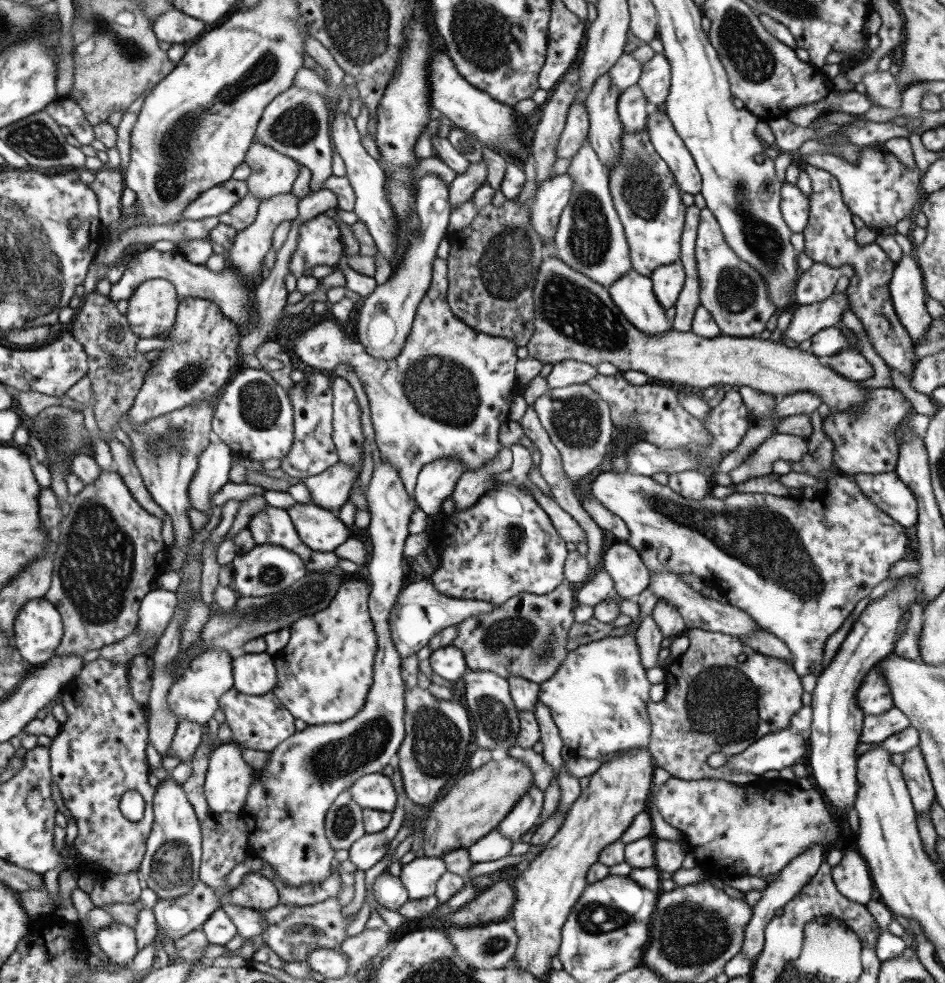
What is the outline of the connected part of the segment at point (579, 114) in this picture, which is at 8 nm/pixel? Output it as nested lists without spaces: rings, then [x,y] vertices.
[[[583,105],[569,106],[566,122],[556,147],[556,159],[571,158],[588,137],[588,115]]]

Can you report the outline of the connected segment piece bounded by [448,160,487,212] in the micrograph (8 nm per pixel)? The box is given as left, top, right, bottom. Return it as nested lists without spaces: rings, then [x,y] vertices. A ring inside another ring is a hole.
[[[480,160],[477,163],[471,163],[463,174],[456,174],[454,179],[448,184],[449,209],[450,212],[461,206],[472,198],[472,194],[485,181],[485,164]]]

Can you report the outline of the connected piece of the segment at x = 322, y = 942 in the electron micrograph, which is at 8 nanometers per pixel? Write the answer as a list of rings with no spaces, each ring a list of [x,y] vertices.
[[[341,890],[335,895],[311,905],[277,904],[273,908],[263,911],[265,929],[261,933],[261,940],[283,962],[306,962],[307,954],[317,949],[338,949],[345,938],[345,928],[349,926],[351,918],[341,913],[341,904],[337,899]]]

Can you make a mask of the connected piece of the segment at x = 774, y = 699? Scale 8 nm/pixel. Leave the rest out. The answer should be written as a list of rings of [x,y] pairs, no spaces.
[[[689,629],[683,632],[688,639],[688,647],[683,651],[680,656],[673,657],[672,660],[663,669],[665,685],[665,696],[659,703],[647,703],[646,711],[648,714],[649,722],[651,724],[651,733],[649,733],[649,743],[647,743],[647,750],[651,755],[652,762],[657,771],[663,771],[668,776],[680,778],[683,780],[696,780],[702,778],[723,778],[725,774],[719,768],[711,768],[707,765],[707,756],[713,752],[722,752],[725,756],[737,754],[741,752],[747,745],[753,744],[757,739],[781,730],[789,726],[789,718],[799,710],[802,706],[801,695],[802,685],[799,681],[799,675],[795,674],[792,664],[787,663],[785,659],[775,658],[759,654],[754,651],[750,646],[745,646],[743,642],[739,642],[737,638],[725,634],[708,632],[705,630]]]

